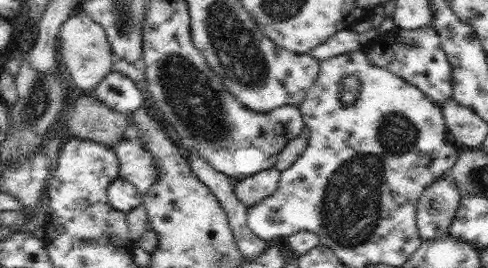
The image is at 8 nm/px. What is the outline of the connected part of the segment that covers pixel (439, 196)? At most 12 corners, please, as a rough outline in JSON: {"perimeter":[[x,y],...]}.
{"perimeter":[[449,174],[416,204],[423,241],[450,233],[460,191]]}

